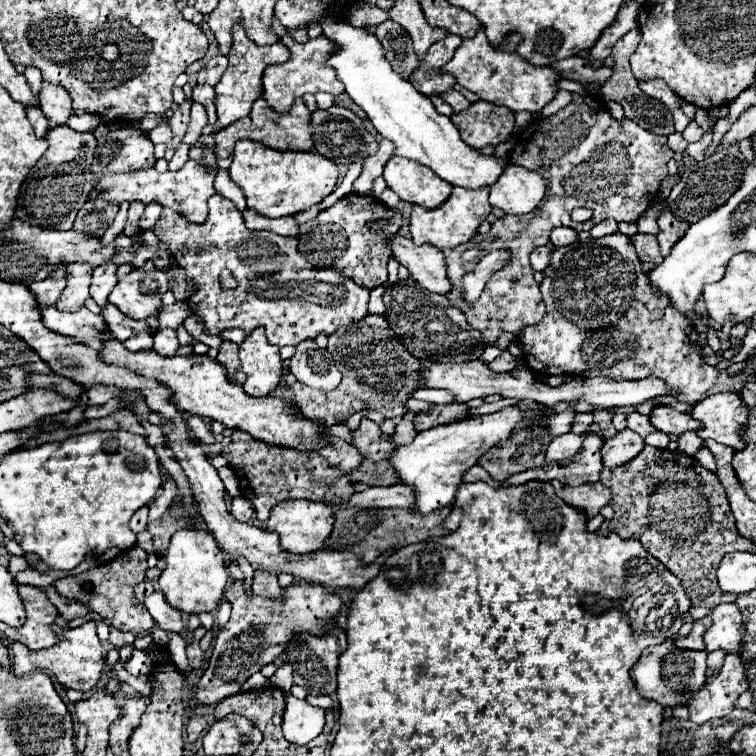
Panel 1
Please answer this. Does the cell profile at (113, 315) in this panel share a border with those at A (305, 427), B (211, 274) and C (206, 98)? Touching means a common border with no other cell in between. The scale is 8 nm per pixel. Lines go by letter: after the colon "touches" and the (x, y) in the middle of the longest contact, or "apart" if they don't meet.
A: touches (114, 336)
B: apart
C: apart

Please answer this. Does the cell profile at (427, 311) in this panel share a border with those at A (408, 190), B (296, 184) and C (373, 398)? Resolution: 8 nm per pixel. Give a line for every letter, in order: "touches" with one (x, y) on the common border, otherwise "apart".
A: apart
B: apart
C: touches (399, 339)

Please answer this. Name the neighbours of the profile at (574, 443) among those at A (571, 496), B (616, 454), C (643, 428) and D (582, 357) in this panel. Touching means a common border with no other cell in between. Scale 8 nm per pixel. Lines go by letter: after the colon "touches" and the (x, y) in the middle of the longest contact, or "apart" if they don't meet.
A: apart
B: apart
C: apart
D: apart

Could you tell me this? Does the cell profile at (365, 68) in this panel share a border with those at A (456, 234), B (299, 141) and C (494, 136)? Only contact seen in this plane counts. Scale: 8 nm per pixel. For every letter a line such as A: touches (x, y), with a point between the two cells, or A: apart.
A: touches (470, 188)
B: apart
C: touches (460, 135)

